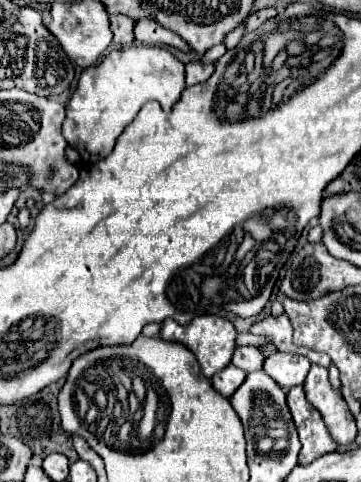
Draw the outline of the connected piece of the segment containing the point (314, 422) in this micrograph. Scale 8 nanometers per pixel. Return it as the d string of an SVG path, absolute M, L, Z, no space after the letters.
M293 386L287 392L287 402L303 444L299 452L299 464L311 464L315 458L335 452L337 442L331 438L321 414L307 402L303 386Z

